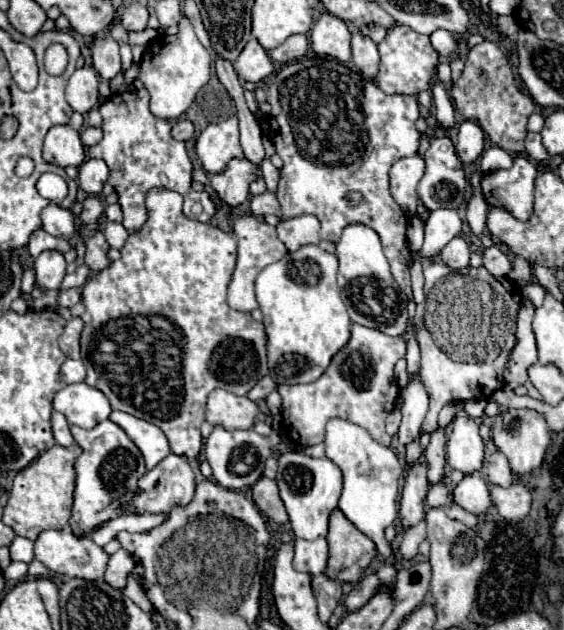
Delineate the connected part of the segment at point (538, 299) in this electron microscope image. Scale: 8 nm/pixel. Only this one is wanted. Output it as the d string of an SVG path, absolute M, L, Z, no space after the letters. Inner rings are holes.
M533 281L533 283L529 283L527 287L523 287L523 289L521 289L521 293L523 293L527 299L531 299L535 307L539 307L539 305L543 305L543 297L545 297L545 293L547 293L547 291L545 291L539 283L535 283L535 281Z

